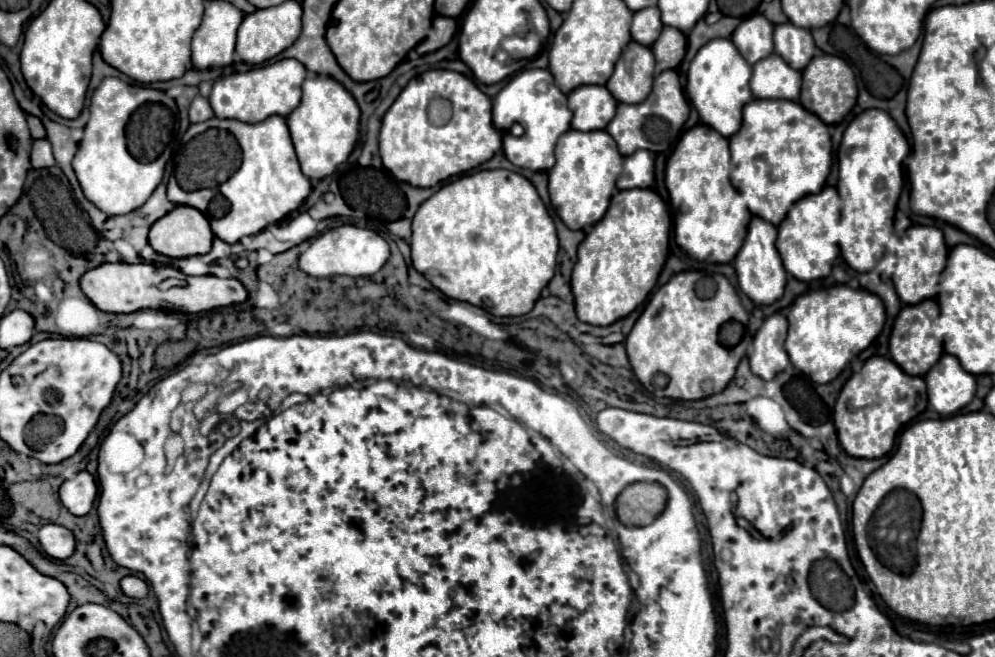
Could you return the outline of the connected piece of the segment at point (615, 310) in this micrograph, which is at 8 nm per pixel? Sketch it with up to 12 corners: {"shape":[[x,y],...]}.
{"shape":[[619,191],[579,245],[577,317],[611,325],[647,301],[671,211]]}

